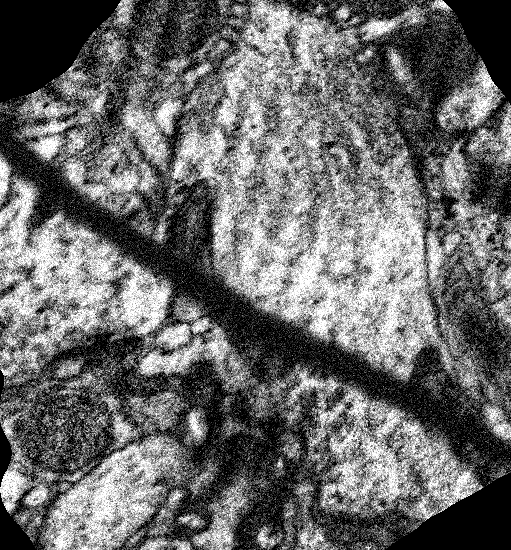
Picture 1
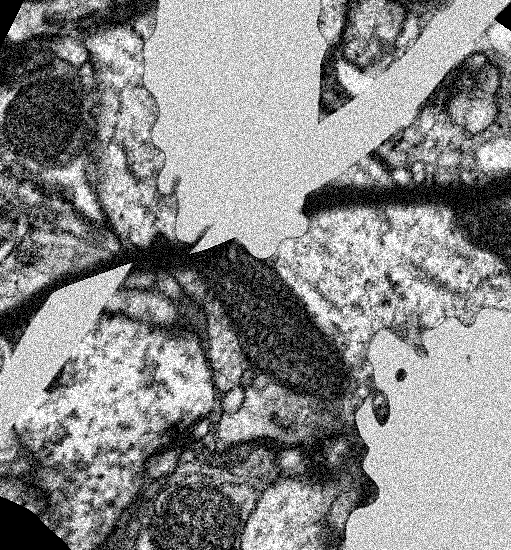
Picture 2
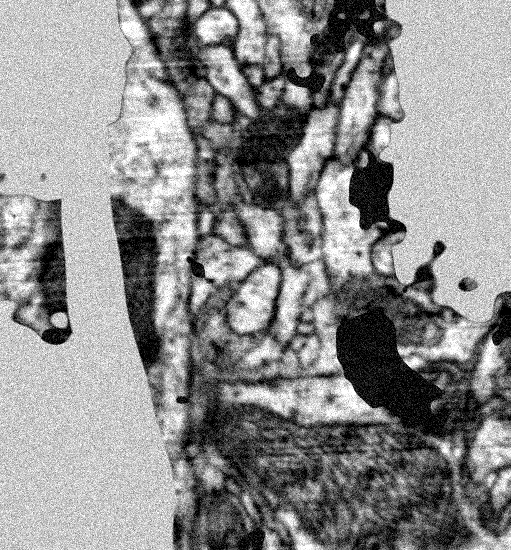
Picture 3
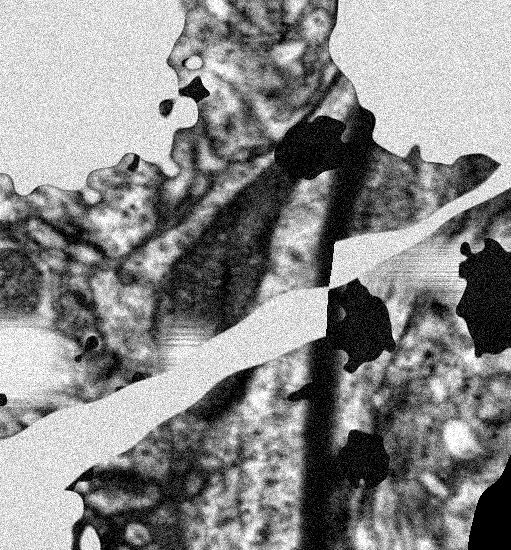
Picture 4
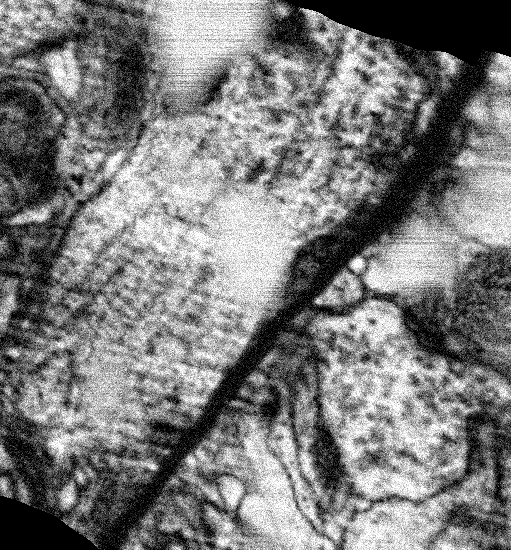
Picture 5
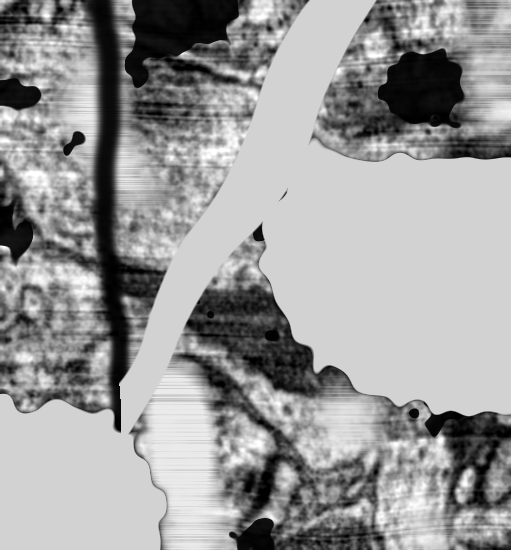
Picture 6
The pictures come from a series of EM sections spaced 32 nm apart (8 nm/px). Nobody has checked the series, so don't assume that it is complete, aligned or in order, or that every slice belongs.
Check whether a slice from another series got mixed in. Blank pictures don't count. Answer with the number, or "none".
3

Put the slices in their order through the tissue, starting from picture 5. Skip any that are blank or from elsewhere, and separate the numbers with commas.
5, 1, 2, 4, 6

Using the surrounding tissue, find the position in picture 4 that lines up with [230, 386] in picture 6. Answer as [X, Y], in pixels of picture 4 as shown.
[167, 225]

